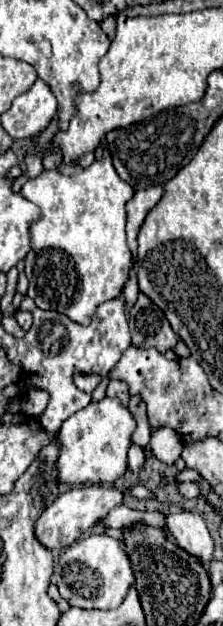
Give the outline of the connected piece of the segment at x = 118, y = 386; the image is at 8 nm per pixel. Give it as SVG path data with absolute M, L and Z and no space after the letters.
M110 381L108 383L108 387L106 387L106 397L116 397L116 399L120 399L120 403L122 403L122 407L126 407L128 405L128 399L130 399L130 395L128 395L128 385L124 383L124 381Z

